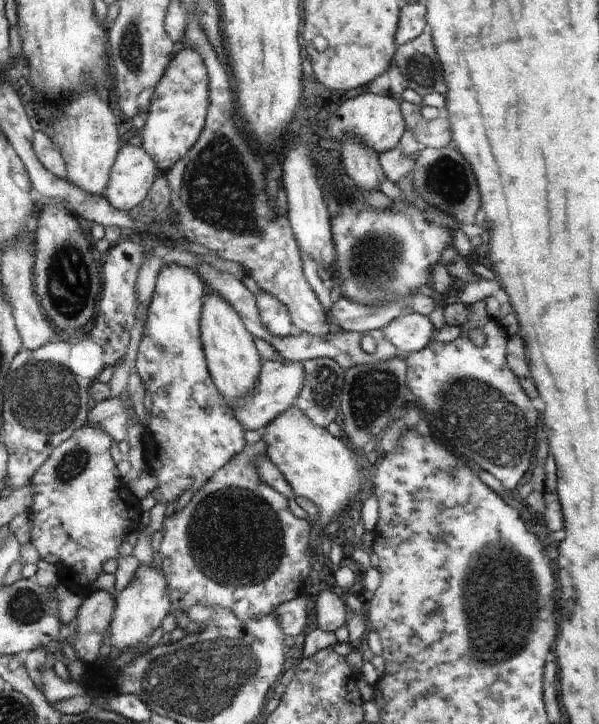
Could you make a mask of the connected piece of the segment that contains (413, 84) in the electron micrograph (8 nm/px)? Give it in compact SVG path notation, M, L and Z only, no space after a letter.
M428 29L422 31L422 34L418 38L397 47L393 60L399 66L399 71L406 79L407 86L414 90L414 92L417 92L421 97L426 96L426 94L432 94L432 92L443 95L447 94L444 71L441 67L432 35Z

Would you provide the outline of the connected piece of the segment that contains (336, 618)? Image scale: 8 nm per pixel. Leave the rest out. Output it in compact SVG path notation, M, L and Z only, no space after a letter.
M321 590L316 595L316 626L320 630L334 632L344 625L348 617L348 606L336 593Z

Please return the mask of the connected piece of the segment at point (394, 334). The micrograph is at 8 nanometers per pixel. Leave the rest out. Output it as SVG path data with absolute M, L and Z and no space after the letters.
M404 312L382 332L400 352L407 354L426 348L434 342L436 328L428 317L420 313Z

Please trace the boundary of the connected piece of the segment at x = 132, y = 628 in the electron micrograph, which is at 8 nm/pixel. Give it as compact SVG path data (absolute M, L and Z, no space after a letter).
M141 564L131 578L128 586L120 589L120 594L114 597L115 611L109 626L109 637L113 647L119 651L134 649L160 627L164 616L169 614L171 598L167 589L167 580L163 571L156 569L153 564Z

